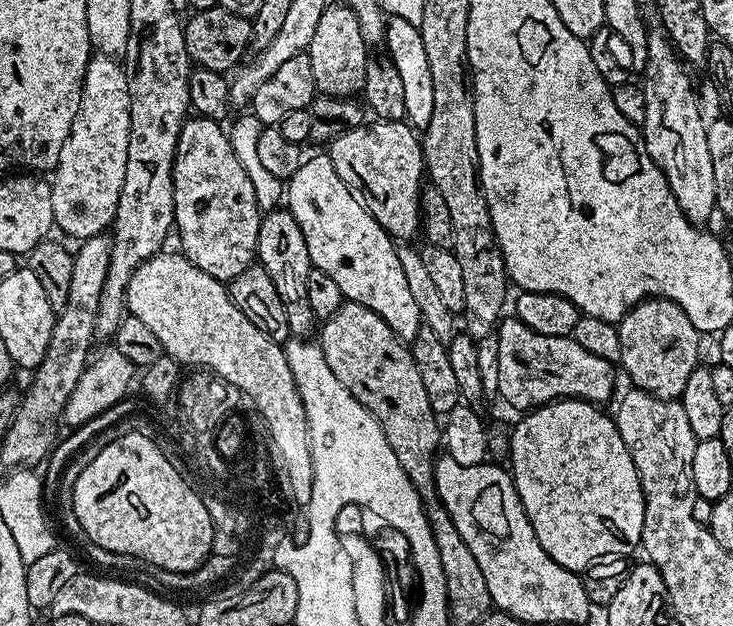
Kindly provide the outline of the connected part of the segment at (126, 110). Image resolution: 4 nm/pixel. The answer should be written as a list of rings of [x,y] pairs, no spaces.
[[[101,54],[89,59],[72,133],[66,138],[62,154],[50,176],[55,227],[73,236],[76,242],[107,233],[116,219],[118,198],[126,178],[126,150],[130,142],[129,73],[120,63],[119,59]]]

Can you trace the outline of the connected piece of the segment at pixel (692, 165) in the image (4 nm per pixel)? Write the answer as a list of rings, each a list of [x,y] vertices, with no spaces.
[[[652,26],[648,30],[648,49],[646,50],[646,66],[642,70],[642,87],[646,94],[646,122],[642,126],[642,148],[648,153],[648,159],[654,161],[662,170],[664,183],[670,186],[672,198],[678,202],[682,214],[690,223],[704,226],[717,211],[716,187],[714,186],[714,162],[710,162],[710,146],[706,119],[700,113],[700,104],[696,101],[696,92],[692,89],[692,80],[684,73],[686,64],[677,55],[663,27]]]

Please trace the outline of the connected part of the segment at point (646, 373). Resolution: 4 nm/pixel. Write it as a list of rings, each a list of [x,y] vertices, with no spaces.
[[[643,300],[625,314],[618,325],[621,338],[619,363],[635,387],[663,400],[679,400],[690,374],[701,363],[702,333],[686,314],[669,300]]]

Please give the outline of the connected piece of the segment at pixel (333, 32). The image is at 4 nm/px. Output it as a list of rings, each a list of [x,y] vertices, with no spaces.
[[[332,2],[325,8],[322,18],[318,18],[318,26],[314,30],[314,38],[310,38],[306,54],[310,58],[320,96],[352,98],[363,93],[370,46],[362,38],[362,30],[358,30],[358,18],[354,18],[345,4]]]

